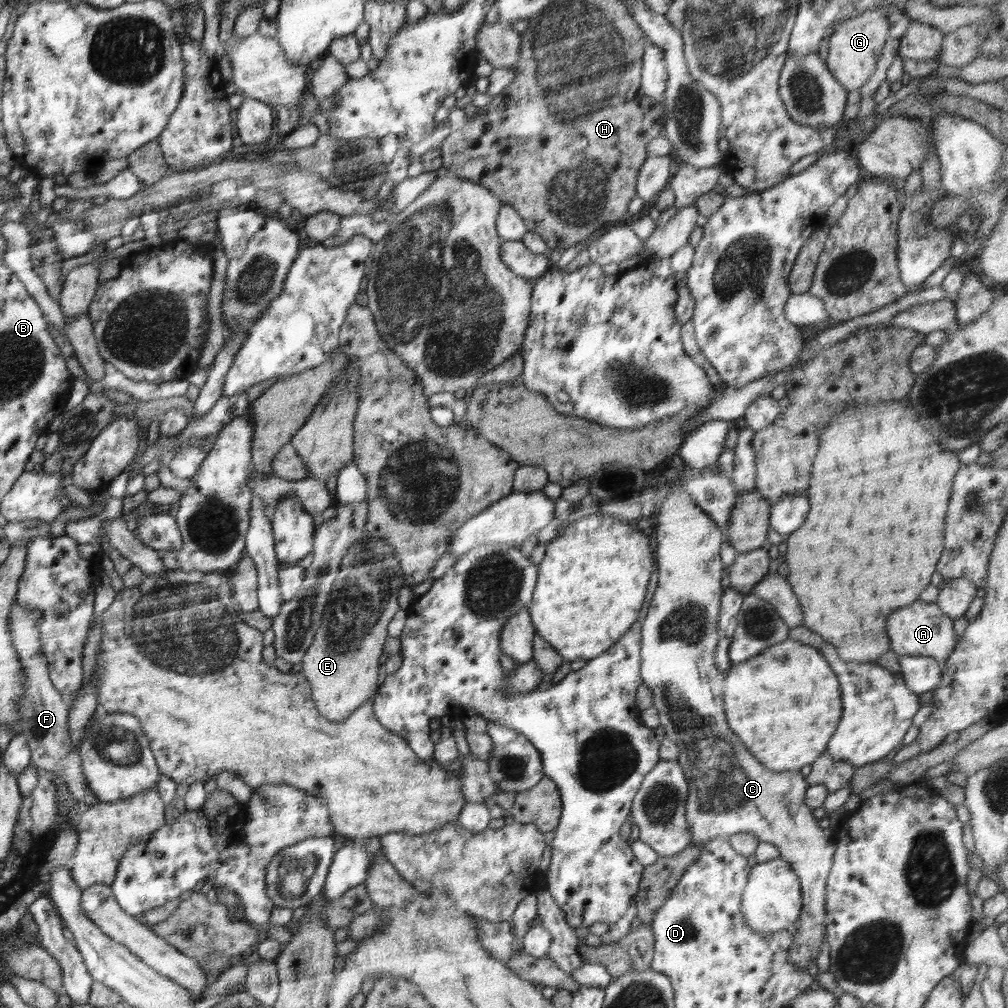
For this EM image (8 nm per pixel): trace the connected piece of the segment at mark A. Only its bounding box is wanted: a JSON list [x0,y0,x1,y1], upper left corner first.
[888,602,959,663]

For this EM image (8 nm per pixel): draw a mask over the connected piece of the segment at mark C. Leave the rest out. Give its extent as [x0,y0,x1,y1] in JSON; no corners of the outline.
[640,490,836,972]

